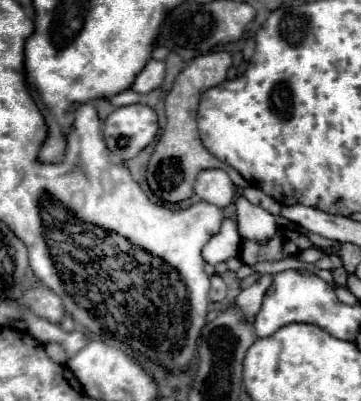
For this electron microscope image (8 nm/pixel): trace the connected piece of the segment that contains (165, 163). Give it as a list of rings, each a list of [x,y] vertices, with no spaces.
[[[214,51],[214,53],[194,57],[176,77],[178,81],[174,81],[174,85],[172,85],[168,97],[166,97],[168,123],[166,123],[166,127],[162,131],[162,137],[158,139],[156,149],[154,149],[154,153],[150,157],[150,163],[148,163],[148,185],[158,199],[162,199],[166,203],[178,203],[178,201],[188,199],[192,195],[192,185],[194,185],[194,179],[196,179],[198,171],[214,169],[214,167],[228,171],[230,179],[234,181],[236,187],[240,187],[240,189],[248,187],[248,181],[236,169],[222,163],[220,159],[216,159],[214,155],[210,155],[202,147],[202,141],[200,141],[198,129],[196,129],[196,109],[198,109],[200,95],[208,87],[214,87],[214,85],[222,83],[226,79],[226,73],[228,73],[230,65],[232,65],[232,55],[228,51]]]

